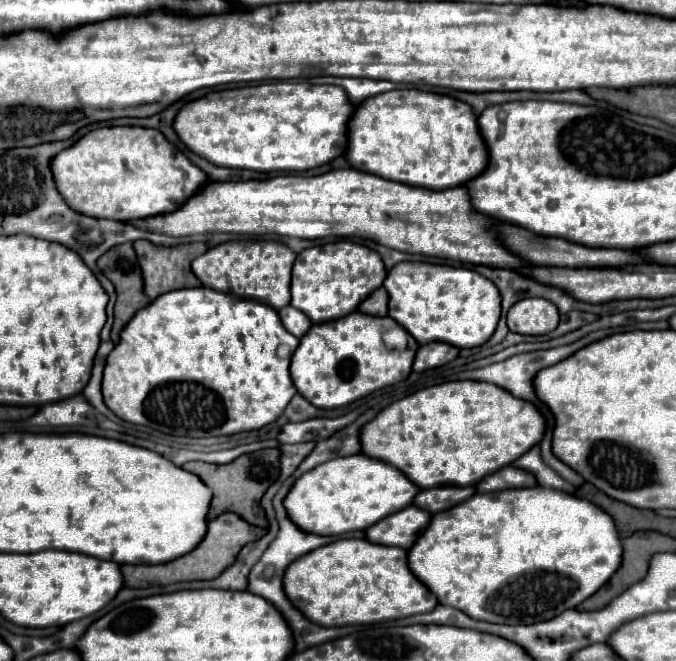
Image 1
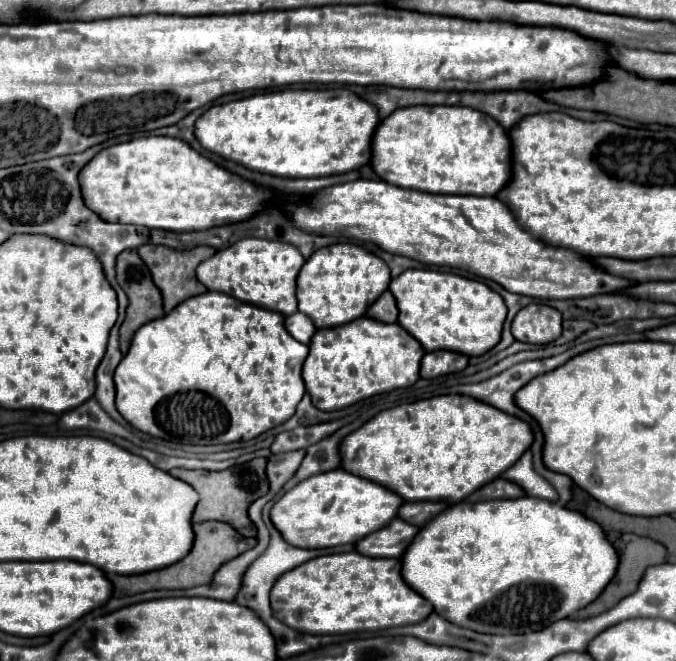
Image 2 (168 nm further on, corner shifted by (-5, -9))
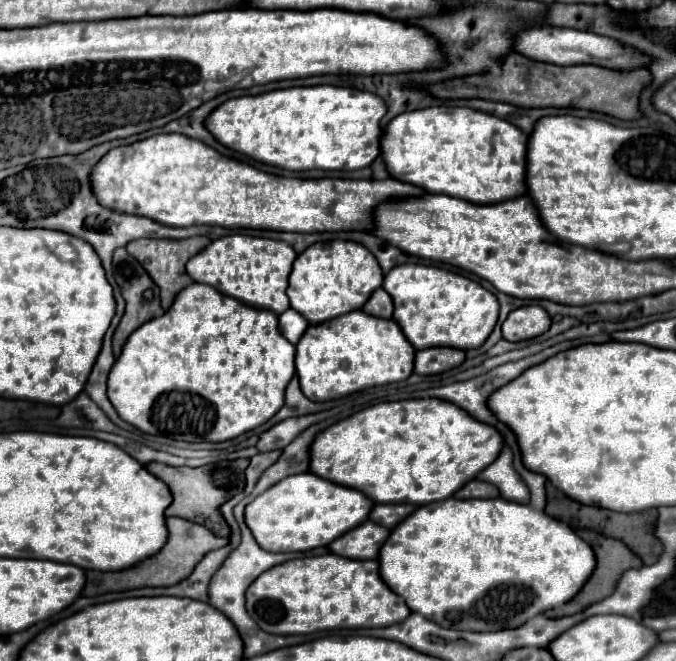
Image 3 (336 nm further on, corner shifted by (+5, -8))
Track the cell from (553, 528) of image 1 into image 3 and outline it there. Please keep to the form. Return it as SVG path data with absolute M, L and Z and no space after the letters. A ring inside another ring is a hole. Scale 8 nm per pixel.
M448 497L446 501L418 507L414 513L410 513L410 517L406 517L406 521L400 521L390 531L390 537L384 541L380 555L378 555L378 565L380 565L380 577L386 581L386 585L390 585L390 589L394 589L394 593L404 597L410 611L422 613L422 617L436 621L440 627L448 627L448 629L500 631L500 629L520 627L528 619L542 615L546 609L554 609L554 607L568 603L582 589L582 585L588 581L588 577L592 575L592 571L596 567L596 557L594 557L594 551L590 549L590 545L586 541L582 541L566 523L552 519L544 511L536 511L530 505L512 503L512 501L506 501L500 497L498 499L466 499L466 501Z

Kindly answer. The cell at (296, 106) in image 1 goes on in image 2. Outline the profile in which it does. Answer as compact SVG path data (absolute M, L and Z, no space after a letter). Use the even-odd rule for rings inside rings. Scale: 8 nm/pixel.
M346 88L336 90L273 90L257 93L241 100L234 100L212 106L196 120L196 138L198 142L244 168L282 176L282 178L314 178L314 176L330 176L344 174L348 170L356 170L364 162L370 160L370 140L374 128L378 126L378 112L372 104L364 102L356 94Z

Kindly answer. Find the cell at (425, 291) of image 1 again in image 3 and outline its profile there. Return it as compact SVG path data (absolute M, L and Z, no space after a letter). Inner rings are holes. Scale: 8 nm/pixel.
M404 263L390 269L384 277L384 289L390 293L394 301L394 321L402 327L408 341L414 345L414 349L426 349L426 347L458 347L458 349L476 349L480 347L492 333L496 321L498 321L498 299L494 293L484 289L478 281L472 281L464 275L452 273L448 269L432 267L432 265L416 265L416 263Z

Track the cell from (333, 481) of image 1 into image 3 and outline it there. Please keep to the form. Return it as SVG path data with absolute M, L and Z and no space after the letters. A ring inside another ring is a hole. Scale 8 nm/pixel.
M312 473L290 475L260 493L244 509L244 521L256 543L270 553L292 553L326 547L346 531L364 523L374 503L356 489L330 483Z

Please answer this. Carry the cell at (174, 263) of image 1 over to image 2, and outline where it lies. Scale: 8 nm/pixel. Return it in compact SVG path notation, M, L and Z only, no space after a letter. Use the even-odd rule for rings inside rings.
M144 244L138 248L138 254L140 258L144 260L144 264L148 266L150 274L152 274L152 280L156 282L156 286L160 288L162 292L162 298L164 298L164 310L170 312L172 308L176 308L180 302L184 302L186 298L190 296L196 296L196 294L202 294L206 292L206 288L198 282L196 278L196 266L204 260L208 260L216 250L210 248L210 246L196 246L192 250L172 250L172 248L166 248L166 246L154 246L154 244Z

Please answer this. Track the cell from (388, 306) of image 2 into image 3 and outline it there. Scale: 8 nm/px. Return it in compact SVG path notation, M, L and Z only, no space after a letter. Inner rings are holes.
M380 287L372 293L372 297L366 301L366 305L362 307L364 313L370 313L374 317L382 317L382 319L390 319L392 317L392 297Z

